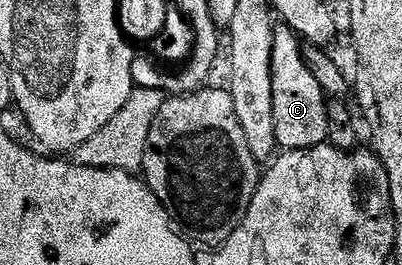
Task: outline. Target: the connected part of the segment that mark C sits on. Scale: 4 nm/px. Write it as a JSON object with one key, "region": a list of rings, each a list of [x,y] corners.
{"region":[[[280,23],[273,31],[272,47],[272,118],[276,132],[276,144],[281,150],[313,149],[316,145],[325,144],[327,133],[327,107],[329,102],[324,96],[318,79],[310,75],[301,38],[293,29]]]}

